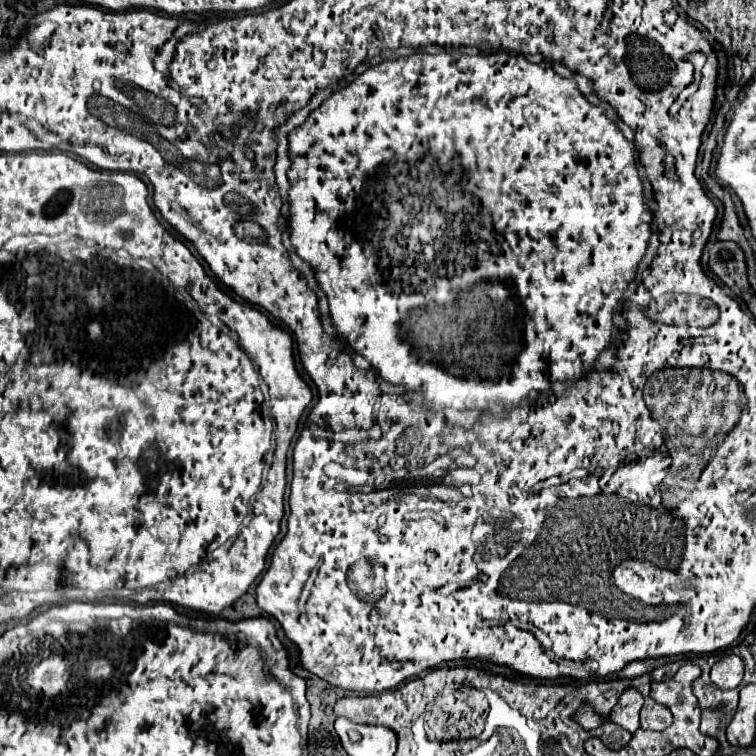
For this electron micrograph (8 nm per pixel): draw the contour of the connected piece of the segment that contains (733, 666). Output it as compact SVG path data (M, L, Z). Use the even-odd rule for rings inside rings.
M724 655L715 663L715 681L719 689L729 690L737 687L743 674L744 664L737 655Z

